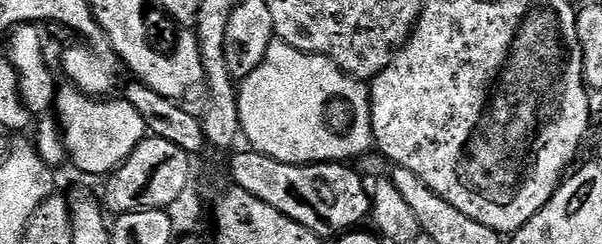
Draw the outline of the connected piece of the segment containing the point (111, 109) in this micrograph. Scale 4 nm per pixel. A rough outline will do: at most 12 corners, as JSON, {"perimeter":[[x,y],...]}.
{"perimeter":[[66,82],[54,97],[69,163],[109,177],[148,131],[123,98]]}

